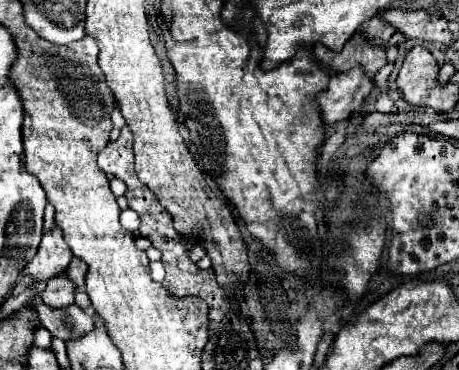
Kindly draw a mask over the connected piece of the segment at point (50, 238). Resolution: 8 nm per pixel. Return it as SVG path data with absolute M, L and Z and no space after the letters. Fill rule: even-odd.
M57 225L53 228L55 229L51 233L43 235L37 255L23 269L23 273L29 275L35 283L63 275L73 259L73 251L63 239L61 229Z

